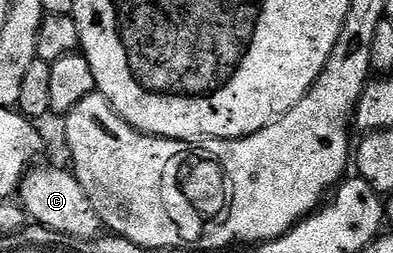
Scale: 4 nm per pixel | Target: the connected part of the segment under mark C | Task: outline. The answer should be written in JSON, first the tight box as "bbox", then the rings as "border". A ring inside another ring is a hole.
{"bbox":[18,167,102,237],"border":[[[29,167],[18,189],[18,197],[20,196],[18,204],[23,208],[25,217],[33,225],[49,228],[63,236],[99,237],[102,225],[75,175],[67,167],[64,167],[65,169],[36,167]]]}

